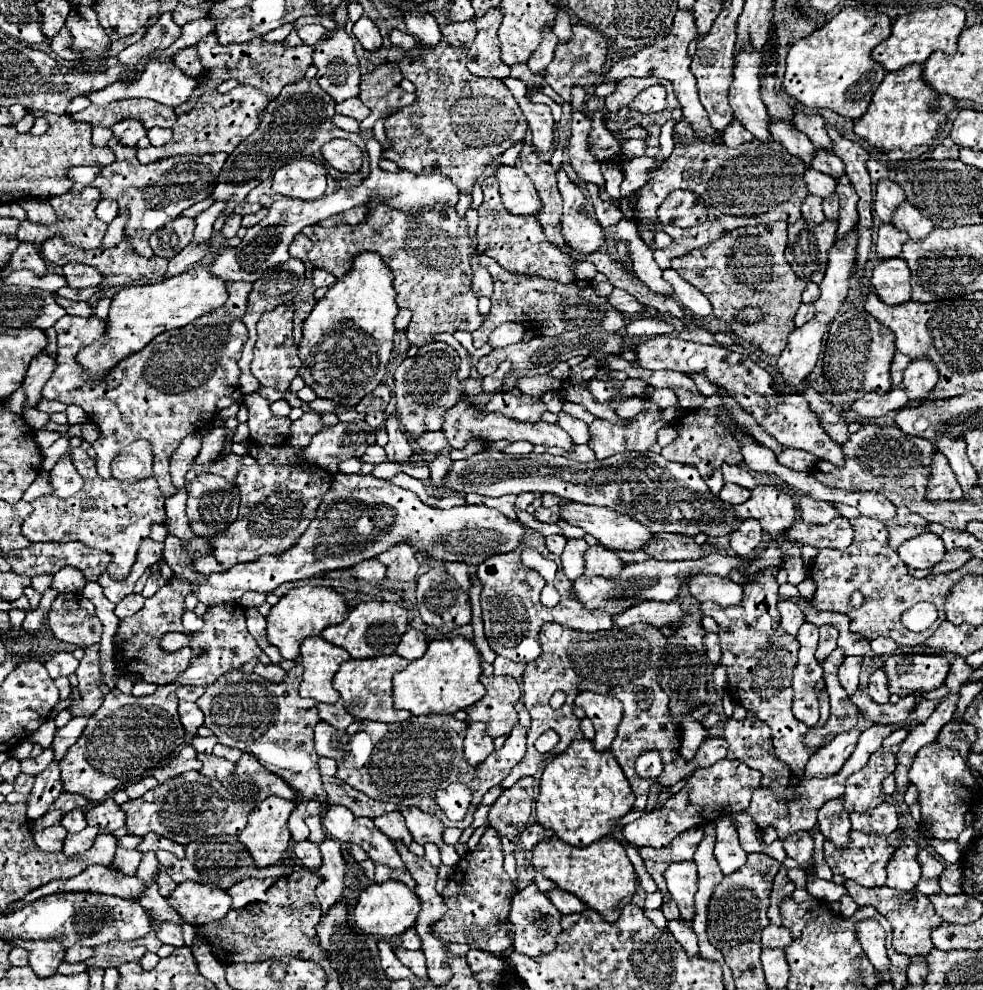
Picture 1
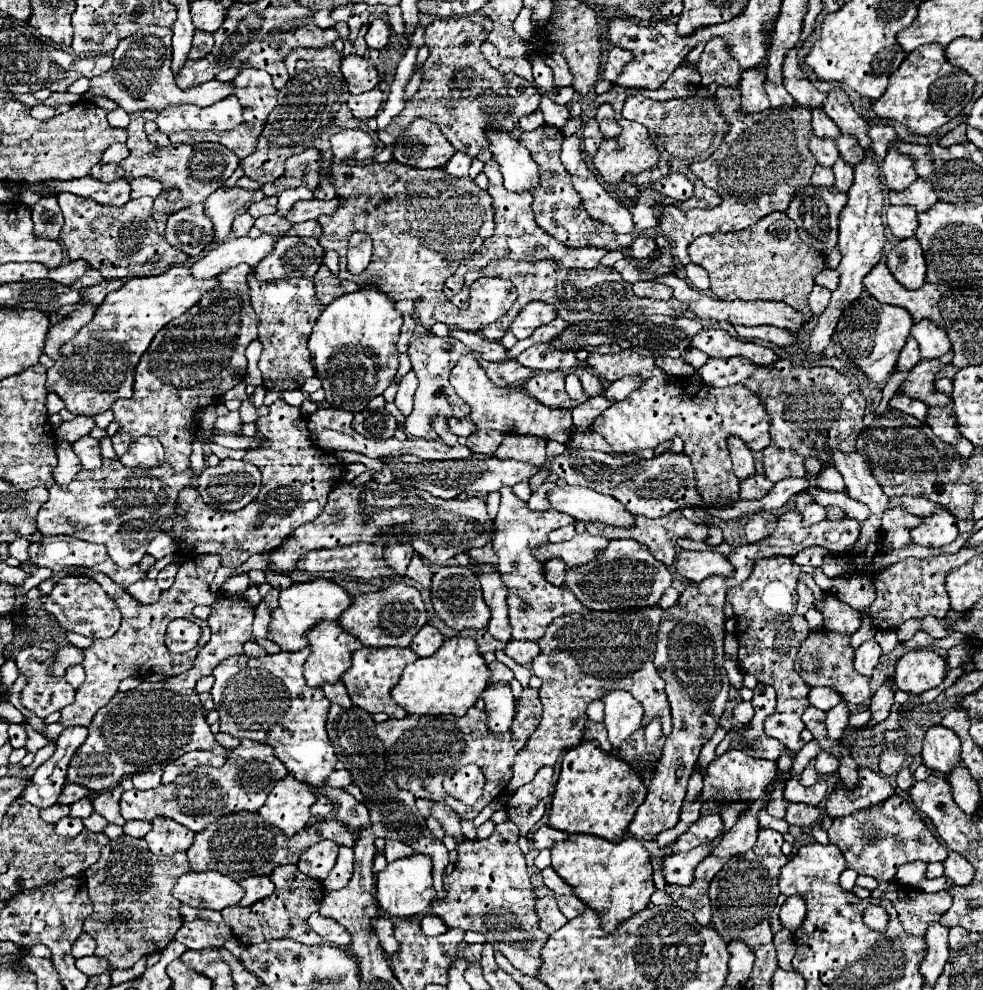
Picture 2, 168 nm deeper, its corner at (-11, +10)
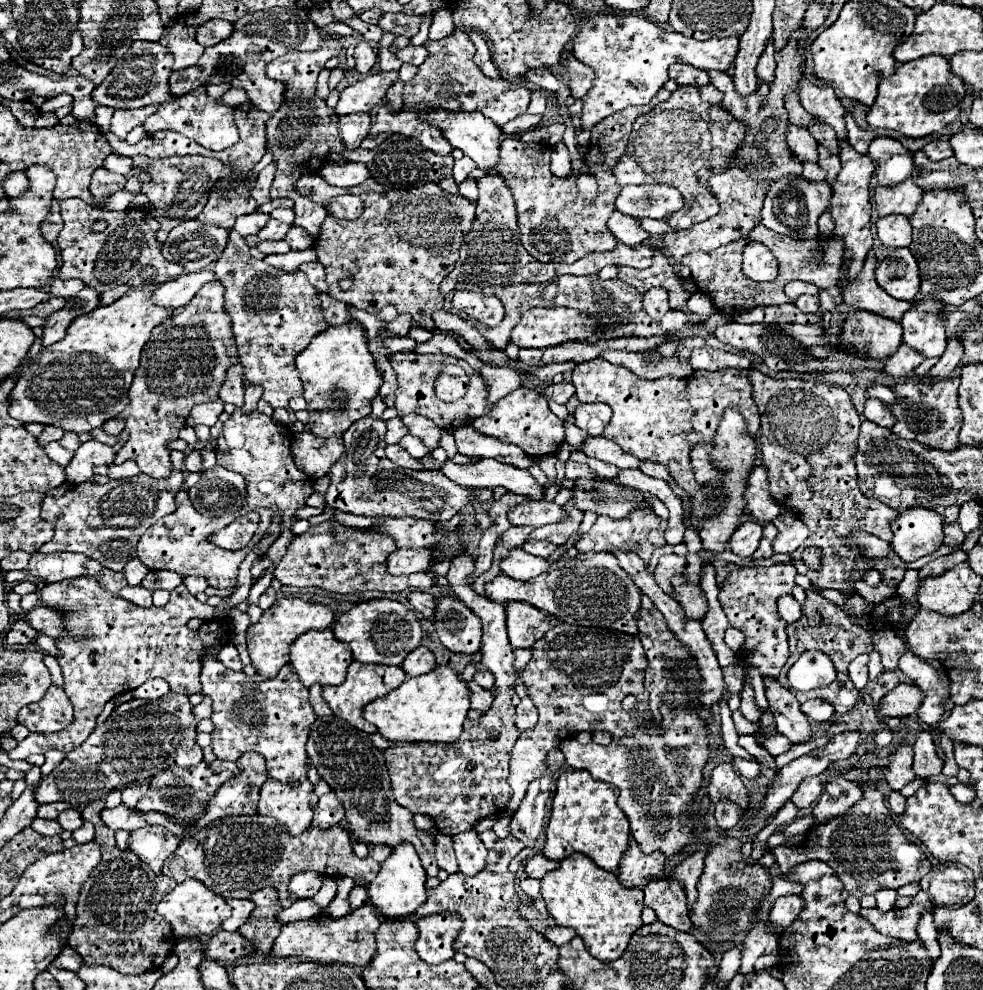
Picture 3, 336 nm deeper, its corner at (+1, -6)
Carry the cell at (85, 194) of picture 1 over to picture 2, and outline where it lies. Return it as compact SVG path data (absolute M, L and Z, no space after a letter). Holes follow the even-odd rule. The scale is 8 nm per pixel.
M96 164L92 168L92 178L104 180L104 182L112 182L124 176L124 170L120 164Z

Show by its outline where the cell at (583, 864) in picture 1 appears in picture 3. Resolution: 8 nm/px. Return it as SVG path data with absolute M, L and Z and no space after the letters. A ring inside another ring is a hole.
M572 854L560 862L560 866L548 872L542 880L542 898L548 912L558 926L570 926L584 940L586 950L602 960L610 962L624 954L630 936L642 926L640 912L644 908L644 894L640 888L624 888L614 872L592 864L584 854Z

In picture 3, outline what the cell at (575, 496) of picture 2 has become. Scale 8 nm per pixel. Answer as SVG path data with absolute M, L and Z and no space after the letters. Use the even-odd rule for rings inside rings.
M530 500L524 502L520 506L514 506L508 514L510 522L516 526L544 526L544 524L552 524L552 522L560 522L568 518L568 512L564 512L562 506L554 504L554 502L544 502L544 500Z

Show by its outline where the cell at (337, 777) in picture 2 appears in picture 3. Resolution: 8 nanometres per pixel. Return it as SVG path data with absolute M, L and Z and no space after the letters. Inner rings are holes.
M268 780L260 790L260 816L272 816L280 826L292 836L300 836L312 822L318 796L312 784L302 780L300 784L282 784L278 780Z

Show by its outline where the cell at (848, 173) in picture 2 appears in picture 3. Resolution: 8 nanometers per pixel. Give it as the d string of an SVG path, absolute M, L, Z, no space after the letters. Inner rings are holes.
M820 146L820 160L818 160L820 168L826 172L826 182L828 184L834 184L838 172L840 172L840 158L830 154L826 148Z

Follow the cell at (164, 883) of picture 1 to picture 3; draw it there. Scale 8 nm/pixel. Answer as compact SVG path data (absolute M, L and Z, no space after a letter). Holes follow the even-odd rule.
M96 800L82 810L82 820L92 822L96 828L94 840L100 844L102 860L80 890L78 914L68 938L68 946L72 946L84 958L84 964L104 964L120 974L158 970L174 952L178 938L174 936L168 920L156 912L156 906L176 886L176 880L164 874L154 874L132 852L120 852L114 842L114 832L100 820L102 808L104 800Z

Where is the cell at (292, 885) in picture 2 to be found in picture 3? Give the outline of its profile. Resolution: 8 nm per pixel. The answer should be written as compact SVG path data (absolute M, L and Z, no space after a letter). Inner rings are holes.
M262 888L256 890L250 900L256 904L250 920L238 928L238 932L254 944L254 952L250 956L254 958L274 958L272 956L272 944L282 928L278 920L278 912L282 912L280 898L276 888Z

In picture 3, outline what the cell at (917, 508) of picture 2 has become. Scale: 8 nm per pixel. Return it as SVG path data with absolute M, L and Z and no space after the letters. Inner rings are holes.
M754 368L748 372L748 380L752 384L752 398L762 418L760 454L762 466L768 474L770 494L780 506L790 506L798 512L800 520L804 520L810 528L808 540L790 554L792 562L796 570L806 574L816 588L834 588L844 594L854 594L850 580L860 580L864 570L856 570L854 558L858 552L846 548L846 536L854 528L860 528L890 542L890 522L898 514L880 500L866 498L858 488L854 452L860 416L854 410L848 392L836 384L802 378L774 380ZM812 544L822 552L820 568L816 572L810 572L802 560L802 550Z

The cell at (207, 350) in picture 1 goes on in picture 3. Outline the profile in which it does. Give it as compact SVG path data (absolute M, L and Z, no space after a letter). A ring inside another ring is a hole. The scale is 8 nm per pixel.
M220 280L204 284L190 304L174 310L172 318L152 330L128 390L130 404L118 416L124 420L128 442L116 454L114 464L134 460L152 478L168 478L172 472L168 442L178 438L196 404L218 398L228 368L238 364L232 336L232 320L224 308L224 286Z

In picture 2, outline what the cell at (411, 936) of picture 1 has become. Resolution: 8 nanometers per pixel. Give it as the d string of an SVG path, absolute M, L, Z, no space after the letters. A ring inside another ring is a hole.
M430 914L430 916L422 918L422 930L426 936L438 936L438 934L444 934L448 930L448 926L444 924L444 920Z

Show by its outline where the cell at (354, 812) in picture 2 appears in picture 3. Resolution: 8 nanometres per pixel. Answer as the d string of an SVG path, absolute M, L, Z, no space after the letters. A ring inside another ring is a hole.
M210 654L202 664L202 694L212 698L212 750L220 760L236 760L244 752L258 752L266 758L268 776L280 782L300 782L308 776L306 742L316 714L308 700L308 688L296 678L292 664L286 664L274 678L262 674L246 676L232 672Z

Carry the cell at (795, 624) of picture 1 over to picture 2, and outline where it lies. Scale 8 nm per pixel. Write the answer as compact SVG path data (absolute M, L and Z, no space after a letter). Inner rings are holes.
M798 582L798 588L796 588L796 592L798 592L798 604L796 604L796 612L800 612L800 616L804 616L810 608L812 608L812 604L814 604L814 596L812 596L812 590L804 584L804 582Z

